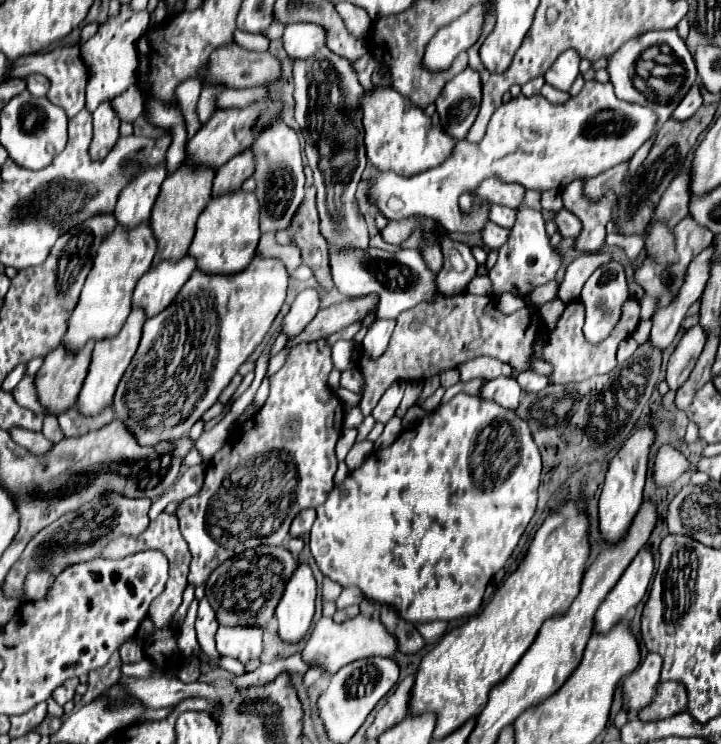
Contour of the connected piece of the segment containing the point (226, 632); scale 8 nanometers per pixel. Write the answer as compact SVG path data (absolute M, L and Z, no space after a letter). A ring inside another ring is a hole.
M219 626L215 640L219 654L247 662L251 658L259 658L263 648L261 636L261 626Z

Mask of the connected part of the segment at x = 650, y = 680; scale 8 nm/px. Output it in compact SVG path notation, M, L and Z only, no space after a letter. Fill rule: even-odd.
M647 654L635 672L631 672L623 682L623 708L629 716L637 716L645 706L649 706L657 694L657 682L661 682L661 656Z

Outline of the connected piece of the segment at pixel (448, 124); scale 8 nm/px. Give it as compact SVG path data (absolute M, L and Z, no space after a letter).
M471 68L445 84L437 98L437 112L445 132L457 140L465 140L481 106L481 80Z

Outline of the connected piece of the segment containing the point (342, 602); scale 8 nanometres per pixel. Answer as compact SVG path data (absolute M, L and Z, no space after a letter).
M351 586L347 588L347 590L343 590L343 594L339 596L337 608L347 608L347 606L351 606L351 604L361 604L363 597L359 588Z

